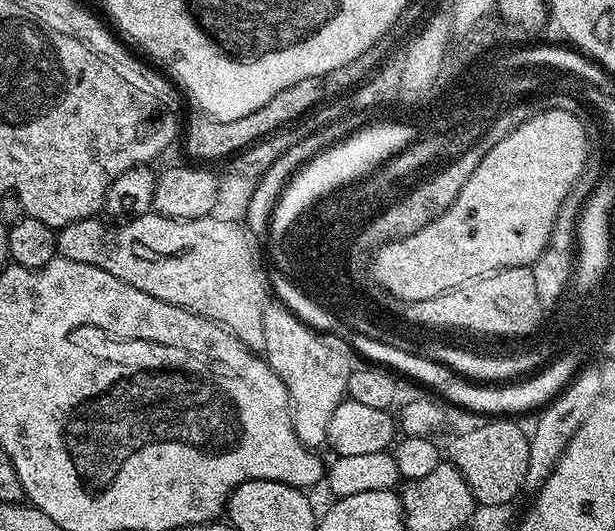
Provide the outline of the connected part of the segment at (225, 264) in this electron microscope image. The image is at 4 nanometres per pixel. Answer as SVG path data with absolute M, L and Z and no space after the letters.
M155 210L120 223L108 223L112 224L103 224L100 218L93 218L67 224L59 229L56 237L57 253L67 260L98 266L106 270L106 274L114 274L114 278L134 286L134 290L150 294L150 298L170 302L174 306L205 316L208 320L215 320L223 328L233 332L247 348L263 349L266 330L262 328L262 318L264 306L270 300L270 284L268 288L264 268L256 257L255 246L252 245L253 237L243 223L222 222L212 215L197 220L175 220L169 216L161 216Z

